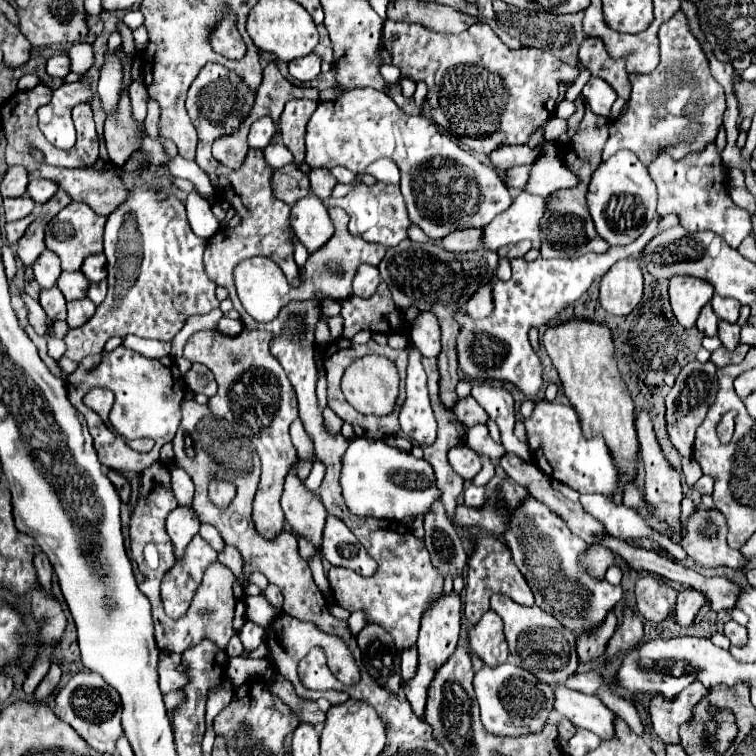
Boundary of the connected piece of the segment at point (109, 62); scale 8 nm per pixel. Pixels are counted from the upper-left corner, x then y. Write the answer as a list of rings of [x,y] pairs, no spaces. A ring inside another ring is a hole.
[[[107,53],[105,63],[101,67],[99,85],[97,85],[97,95],[99,95],[101,103],[103,103],[105,113],[113,113],[117,103],[119,103],[121,77],[123,77],[123,69],[121,69],[119,57],[115,53]]]

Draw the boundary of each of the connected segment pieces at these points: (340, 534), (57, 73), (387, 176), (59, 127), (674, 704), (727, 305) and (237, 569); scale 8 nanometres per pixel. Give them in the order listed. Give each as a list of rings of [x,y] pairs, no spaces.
[[[327,517],[321,553],[331,565],[353,569],[355,573],[365,575],[365,577],[371,577],[377,569],[375,559],[371,559],[365,547],[361,547],[355,535],[337,517]]]
[[[53,55],[47,61],[47,75],[49,77],[65,77],[69,73],[69,57],[67,55]]]
[[[389,159],[375,161],[363,174],[365,173],[371,173],[377,181],[383,181],[383,183],[399,183],[399,169]]]
[[[83,75],[77,83],[61,85],[53,91],[53,99],[43,105],[39,113],[39,129],[47,137],[49,143],[53,143],[59,149],[71,149],[76,141],[73,121],[71,121],[71,109],[77,103],[91,103],[93,91],[91,91],[91,79]]]
[[[689,685],[679,693],[675,701],[655,697],[651,701],[649,713],[655,733],[663,743],[679,743],[679,727],[691,719],[691,709],[707,693],[703,685]]]
[[[713,295],[713,311],[717,313],[719,319],[729,321],[729,323],[737,323],[739,309],[741,309],[739,301],[735,301],[735,299],[723,299],[719,295]]]
[[[225,547],[219,553],[219,563],[227,565],[233,569],[233,573],[237,575],[237,579],[241,579],[241,567],[243,567],[243,559],[239,555],[239,551],[235,551],[235,547]]]

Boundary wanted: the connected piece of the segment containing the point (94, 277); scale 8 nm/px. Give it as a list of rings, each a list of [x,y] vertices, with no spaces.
[[[99,253],[99,255],[91,255],[91,257],[87,257],[87,261],[83,263],[83,269],[81,269],[81,271],[83,271],[83,273],[89,277],[89,281],[93,281],[93,283],[103,281],[103,279],[107,277],[105,255]]]

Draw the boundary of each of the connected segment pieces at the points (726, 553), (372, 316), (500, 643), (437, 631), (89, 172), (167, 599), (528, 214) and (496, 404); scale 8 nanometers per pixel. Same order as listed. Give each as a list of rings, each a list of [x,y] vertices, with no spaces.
[[[695,509],[685,521],[685,531],[681,547],[697,565],[739,569],[745,563],[745,557],[727,545],[727,519],[717,509]]]
[[[381,283],[377,293],[369,299],[361,299],[355,295],[347,297],[343,301],[341,315],[345,319],[345,327],[341,333],[343,339],[351,339],[361,329],[369,329],[373,333],[391,333],[405,329],[401,311],[393,303],[385,283]]]
[[[487,611],[481,621],[469,629],[469,649],[489,667],[505,663],[509,651],[503,621],[495,611]]]
[[[451,591],[451,593],[441,593],[431,603],[431,609],[427,609],[427,613],[423,615],[421,629],[419,629],[419,641],[417,641],[417,647],[419,647],[419,667],[417,667],[415,677],[411,681],[403,683],[407,701],[411,703],[413,713],[419,719],[425,719],[423,717],[423,709],[425,709],[425,699],[427,699],[427,687],[429,687],[433,675],[435,675],[435,669],[441,667],[451,657],[451,653],[455,651],[455,645],[457,645],[457,639],[459,639],[459,619],[461,619],[459,611],[461,611],[459,595],[455,591]]]
[[[39,157],[37,173],[39,177],[55,181],[71,195],[71,199],[85,201],[95,213],[103,217],[107,217],[127,197],[127,189],[121,179],[109,171],[99,171],[97,167],[59,169],[43,165],[43,159]]]
[[[195,535],[189,541],[183,561],[177,561],[167,571],[161,583],[161,599],[165,605],[165,613],[171,619],[179,619],[183,617],[183,613],[187,613],[187,605],[191,605],[191,597],[199,587],[203,571],[213,561],[217,561],[217,551],[213,551],[201,539],[201,535]]]
[[[519,193],[513,201],[511,209],[499,213],[491,225],[483,227],[481,245],[483,249],[497,251],[503,245],[519,243],[523,239],[529,239],[535,247],[541,245],[539,237],[539,219],[543,217],[547,205],[547,197]]]
[[[473,385],[471,397],[487,411],[487,415],[497,423],[501,431],[501,441],[507,451],[517,453],[523,461],[533,461],[531,451],[525,443],[519,443],[519,439],[513,435],[515,425],[515,401],[507,389],[491,387],[491,385]]]

